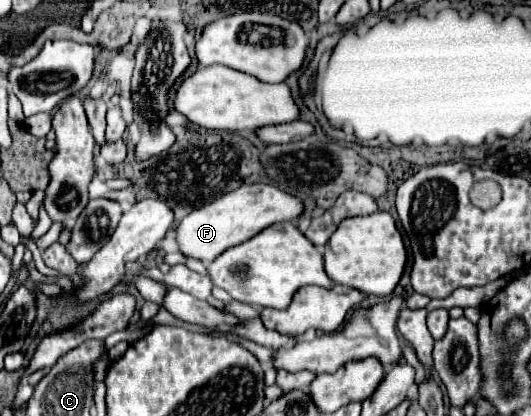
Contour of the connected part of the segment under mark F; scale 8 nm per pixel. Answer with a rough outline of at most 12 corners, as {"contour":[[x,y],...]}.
{"contour":[[243,185],[175,227],[185,257],[225,249],[303,205],[273,185]]}

